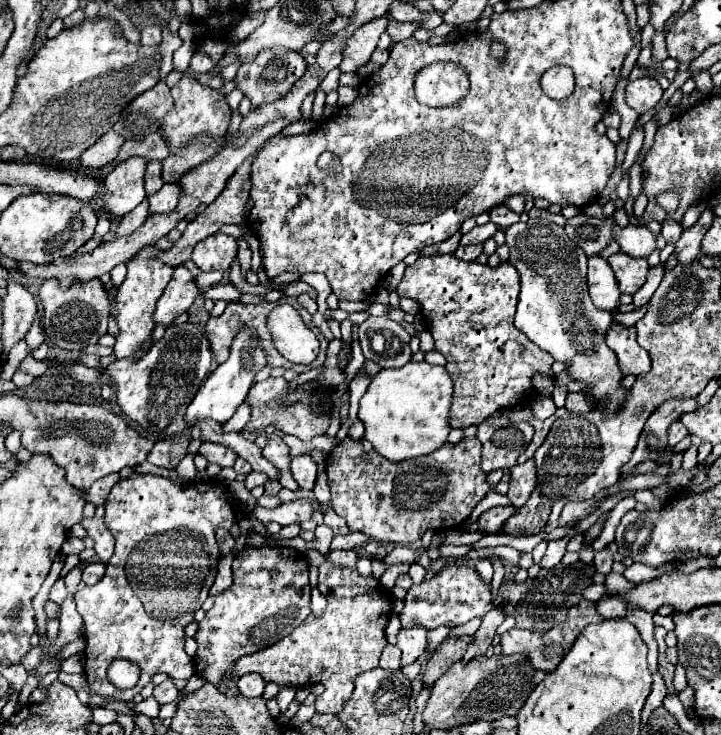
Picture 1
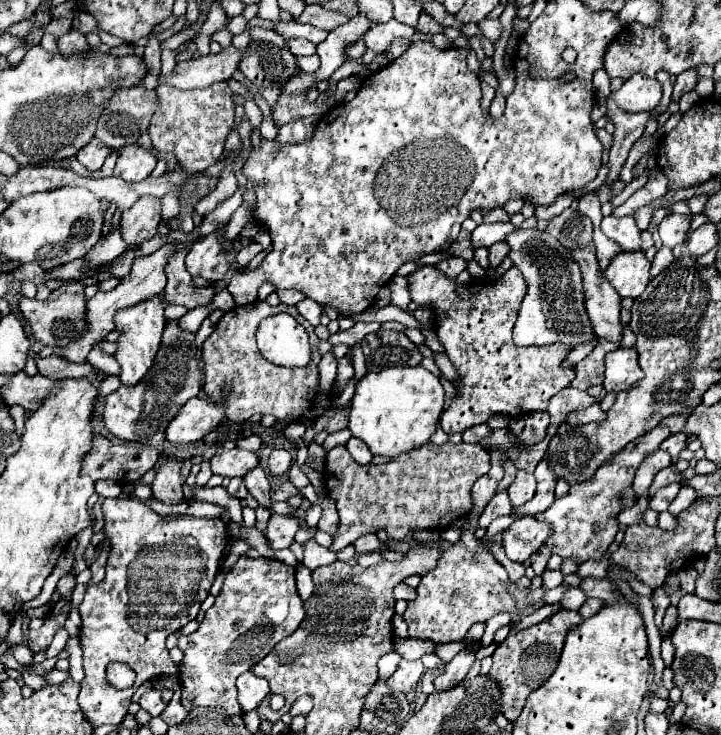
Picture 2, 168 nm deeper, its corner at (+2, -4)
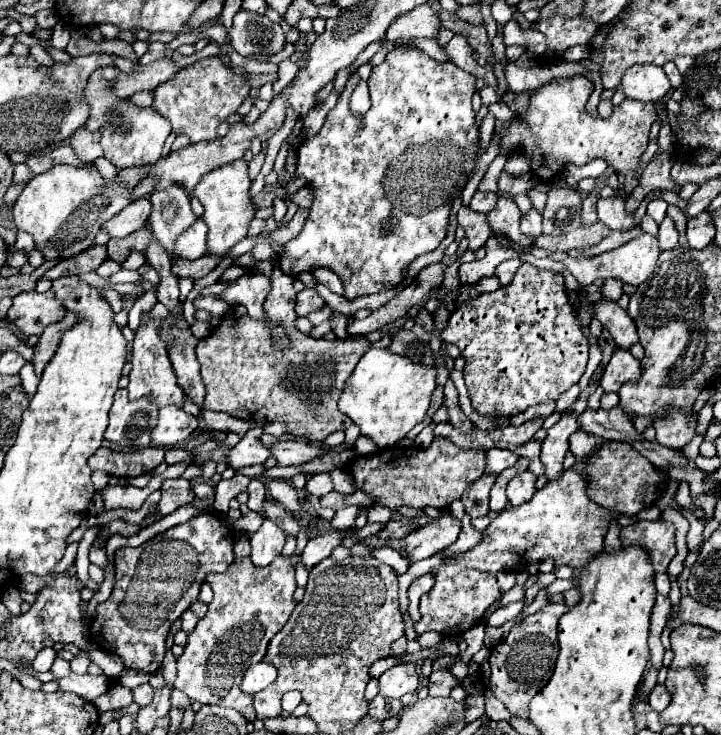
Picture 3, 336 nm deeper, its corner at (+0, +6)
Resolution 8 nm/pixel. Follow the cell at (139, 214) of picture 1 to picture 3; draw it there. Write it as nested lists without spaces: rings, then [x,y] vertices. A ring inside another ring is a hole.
[[[92,245],[88,247],[86,251],[70,257],[70,259],[62,259],[58,261],[52,269],[48,269],[44,273],[44,277],[48,279],[58,279],[62,275],[78,275],[78,273],[86,273],[86,271],[96,271],[98,265],[102,261],[106,261],[108,255],[106,255],[106,247],[100,247],[100,245]]]

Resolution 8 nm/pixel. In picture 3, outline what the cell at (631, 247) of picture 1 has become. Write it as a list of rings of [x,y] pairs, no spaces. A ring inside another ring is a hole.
[[[620,197],[598,199],[596,211],[598,211],[598,219],[612,231],[628,231],[636,227],[634,213],[626,211],[626,201]]]

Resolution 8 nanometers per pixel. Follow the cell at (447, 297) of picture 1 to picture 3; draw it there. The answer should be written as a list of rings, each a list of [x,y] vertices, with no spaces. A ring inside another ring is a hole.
[[[528,263],[518,267],[510,285],[464,301],[440,335],[462,351],[470,401],[482,415],[512,417],[530,405],[556,401],[580,381],[588,363],[588,341],[569,303],[564,277]]]

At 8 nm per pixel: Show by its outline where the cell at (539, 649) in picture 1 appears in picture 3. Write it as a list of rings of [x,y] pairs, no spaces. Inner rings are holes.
[[[548,603],[534,615],[528,615],[524,621],[514,625],[506,637],[492,647],[490,655],[490,687],[494,695],[508,707],[516,717],[528,719],[528,703],[538,693],[554,673],[554,663],[558,657],[558,621],[568,613],[568,605]]]

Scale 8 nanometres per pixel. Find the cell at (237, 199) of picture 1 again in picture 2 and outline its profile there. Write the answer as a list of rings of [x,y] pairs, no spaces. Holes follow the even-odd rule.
[[[164,245],[162,249],[154,251],[152,255],[148,257],[142,257],[142,259],[136,259],[134,265],[132,265],[132,271],[120,281],[118,287],[114,287],[112,291],[104,293],[104,291],[98,291],[86,305],[86,329],[84,333],[80,335],[80,339],[74,339],[70,341],[66,347],[60,347],[58,349],[58,357],[60,359],[66,359],[66,361],[72,361],[72,363],[86,363],[86,357],[92,349],[94,343],[100,343],[106,339],[106,335],[110,331],[114,331],[114,315],[116,311],[124,309],[124,307],[132,307],[140,301],[146,301],[146,299],[152,299],[156,295],[160,295],[166,287],[166,275],[164,275],[164,265],[166,265],[166,259],[174,253],[176,249],[170,247],[170,245]]]

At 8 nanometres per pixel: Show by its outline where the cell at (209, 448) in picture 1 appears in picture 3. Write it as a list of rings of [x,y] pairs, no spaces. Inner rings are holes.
[[[254,425],[252,431],[248,431],[246,437],[240,439],[240,443],[228,451],[228,455],[226,455],[228,467],[240,469],[240,467],[246,467],[246,465],[264,463],[268,459],[268,449],[258,441],[260,433],[262,433],[260,427]]]

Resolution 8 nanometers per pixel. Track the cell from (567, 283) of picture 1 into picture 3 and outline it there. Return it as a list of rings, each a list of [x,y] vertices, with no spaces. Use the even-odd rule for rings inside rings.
[[[532,209],[530,213],[526,213],[526,215],[522,215],[522,219],[520,219],[520,231],[524,233],[524,235],[530,235],[534,241],[542,235],[542,215],[536,211],[536,209]]]

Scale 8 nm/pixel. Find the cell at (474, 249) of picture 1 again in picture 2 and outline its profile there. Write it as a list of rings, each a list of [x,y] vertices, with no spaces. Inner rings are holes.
[[[450,257],[450,259],[442,261],[440,267],[444,269],[444,273],[446,273],[448,279],[456,279],[458,273],[462,273],[466,269],[466,261],[460,259],[460,257]]]

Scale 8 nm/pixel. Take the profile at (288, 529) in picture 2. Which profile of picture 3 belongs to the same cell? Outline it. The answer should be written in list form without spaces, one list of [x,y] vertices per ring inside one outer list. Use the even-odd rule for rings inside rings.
[[[264,519],[262,527],[250,535],[252,541],[252,563],[258,567],[270,565],[276,555],[282,553],[282,547],[286,543],[286,533],[272,521]]]

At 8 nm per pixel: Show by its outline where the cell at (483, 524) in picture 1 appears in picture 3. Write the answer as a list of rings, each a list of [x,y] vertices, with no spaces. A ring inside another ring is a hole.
[[[520,459],[520,461],[516,461],[514,467],[502,471],[502,473],[498,475],[498,479],[496,479],[496,483],[492,485],[492,491],[490,491],[490,511],[500,513],[500,511],[506,509],[508,497],[506,497],[504,489],[506,489],[506,485],[508,485],[508,481],[510,481],[516,473],[520,473],[520,471],[524,471],[524,469],[528,469],[528,461]]]

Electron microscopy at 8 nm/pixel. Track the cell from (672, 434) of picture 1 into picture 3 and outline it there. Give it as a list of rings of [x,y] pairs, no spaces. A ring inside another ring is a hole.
[[[670,411],[664,417],[654,419],[654,429],[656,429],[656,441],[664,447],[672,449],[682,449],[692,441],[696,427],[696,415],[694,413],[684,413],[684,411]]]

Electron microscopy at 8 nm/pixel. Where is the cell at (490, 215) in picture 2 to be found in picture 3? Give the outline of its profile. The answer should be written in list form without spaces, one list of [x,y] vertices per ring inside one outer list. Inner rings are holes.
[[[476,191],[472,201],[470,201],[470,209],[490,213],[496,207],[496,201],[498,201],[496,193],[480,193],[480,191]]]

